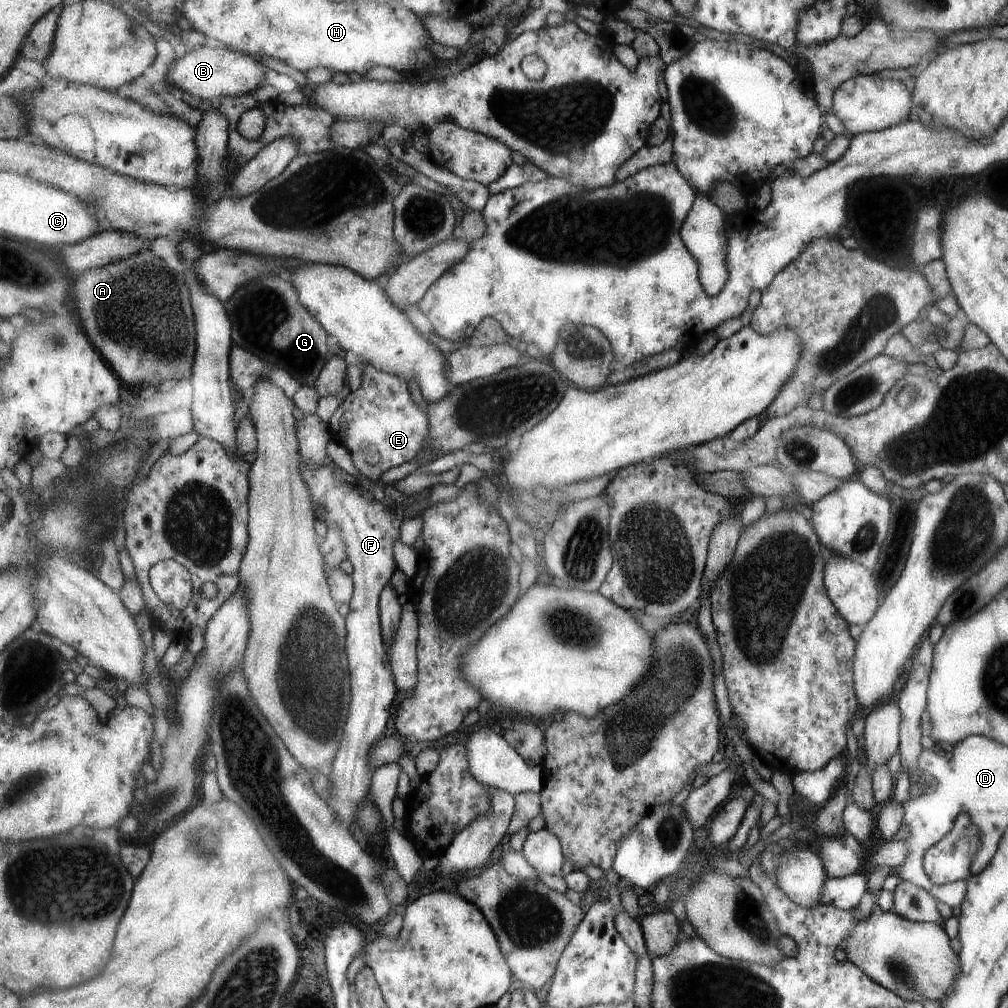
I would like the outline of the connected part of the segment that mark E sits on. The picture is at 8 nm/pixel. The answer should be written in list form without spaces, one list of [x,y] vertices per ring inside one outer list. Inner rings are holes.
[[[363,363],[360,383],[358,390],[344,399],[329,423],[334,441],[348,451],[354,466],[367,479],[377,482],[389,470],[417,457],[431,432],[431,424],[425,410],[413,402],[407,380],[397,374]],[[373,454],[378,454],[375,464],[369,462]]]

